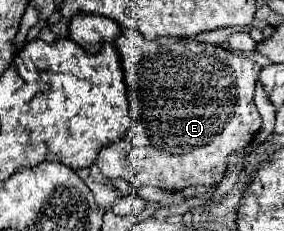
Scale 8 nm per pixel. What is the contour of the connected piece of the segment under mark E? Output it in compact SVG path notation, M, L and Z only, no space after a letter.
M128 29L120 33L116 47L126 69L132 127L120 141L100 151L96 161L100 171L108 179L126 179L134 191L144 185L160 187L164 191L216 185L226 171L226 157L236 149L248 147L262 125L262 117L254 105L254 85L262 67L248 57L240 57L238 53L216 45L174 37L148 41L142 33Z

